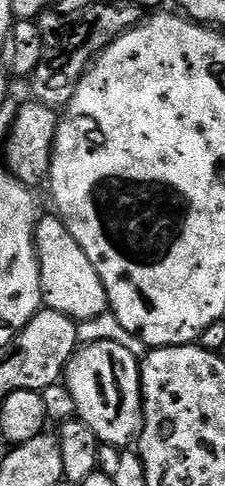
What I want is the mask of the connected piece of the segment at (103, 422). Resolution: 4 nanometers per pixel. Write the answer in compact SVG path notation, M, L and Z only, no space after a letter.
M118 340L83 343L66 364L64 383L74 403L75 417L86 423L99 442L119 450L129 449L135 443L142 427L142 369L139 357L134 357L132 349L125 348Z

